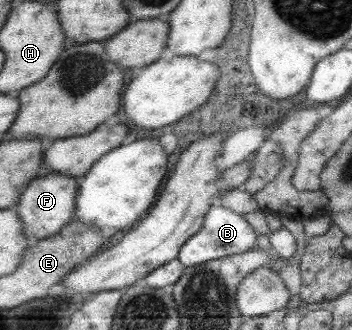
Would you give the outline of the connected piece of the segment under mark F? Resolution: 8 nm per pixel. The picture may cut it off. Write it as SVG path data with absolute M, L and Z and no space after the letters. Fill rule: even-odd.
M57 172L40 173L21 193L18 201L18 215L21 217L24 233L37 238L52 237L66 224L74 219L76 194L78 193L78 179L71 175Z

